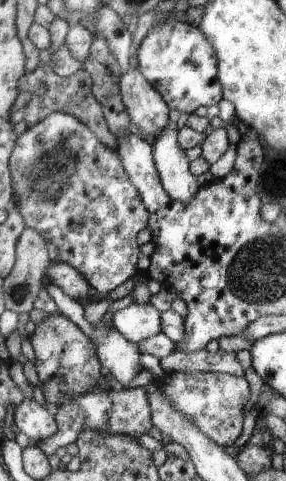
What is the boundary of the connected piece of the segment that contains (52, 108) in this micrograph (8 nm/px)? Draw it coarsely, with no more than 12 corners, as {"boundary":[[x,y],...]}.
{"boundary":[[40,62],[19,79],[32,94],[24,122],[54,112],[85,122],[118,154],[116,136],[81,68],[62,77]]}

